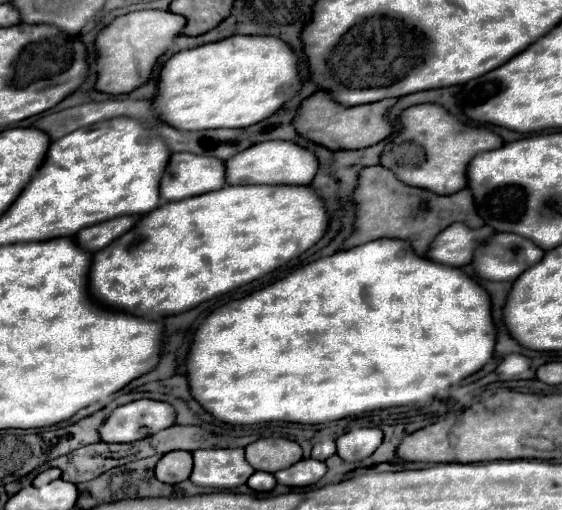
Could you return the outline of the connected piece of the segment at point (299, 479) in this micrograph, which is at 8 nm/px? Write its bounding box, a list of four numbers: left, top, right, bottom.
[274,458,326,488]

